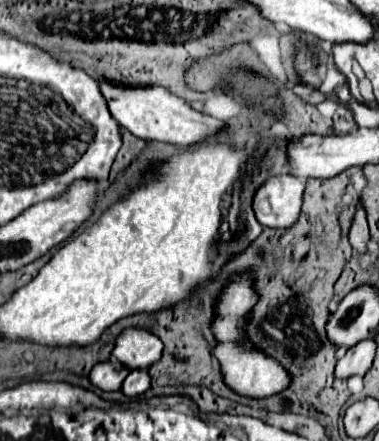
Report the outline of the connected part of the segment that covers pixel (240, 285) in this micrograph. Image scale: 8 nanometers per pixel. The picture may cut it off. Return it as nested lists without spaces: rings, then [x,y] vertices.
[[[252,269],[230,275],[218,297],[218,303],[214,309],[216,317],[210,325],[210,329],[212,329],[214,341],[216,341],[212,355],[220,363],[224,383],[238,395],[264,399],[264,397],[272,397],[276,393],[286,391],[286,387],[292,383],[292,377],[278,361],[274,361],[274,357],[256,349],[254,343],[246,337],[244,327],[246,327],[246,321],[248,321],[254,305],[258,303],[258,299],[260,299],[260,295],[256,291],[256,275]]]

